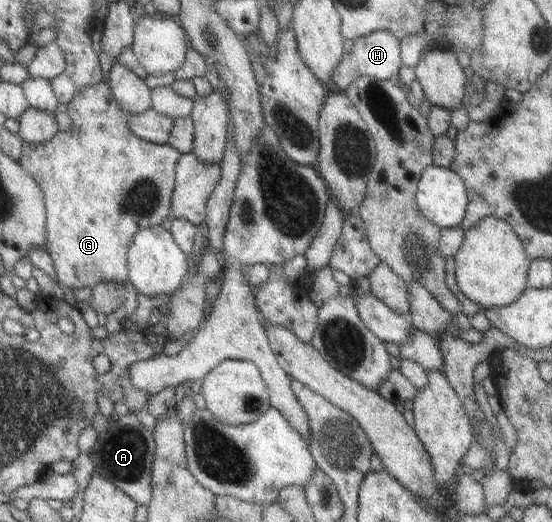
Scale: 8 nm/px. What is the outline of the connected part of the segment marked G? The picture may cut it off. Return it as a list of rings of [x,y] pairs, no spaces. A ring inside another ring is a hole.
[[[107,82],[87,86],[78,91],[75,98],[67,105],[67,113],[72,120],[72,127],[67,131],[60,131],[51,141],[29,145],[24,143],[23,155],[20,159],[21,165],[29,172],[34,180],[41,185],[44,191],[45,203],[48,211],[47,221],[47,249],[51,254],[55,269],[57,269],[57,283],[60,287],[69,287],[73,291],[85,287],[93,287],[99,282],[117,282],[122,284],[128,277],[128,247],[132,242],[133,234],[137,230],[161,225],[163,219],[169,218],[169,203],[174,185],[174,169],[176,161],[181,157],[181,152],[165,144],[149,143],[147,140],[137,138],[133,131],[127,126],[128,113],[117,103],[112,93],[112,88]]]

